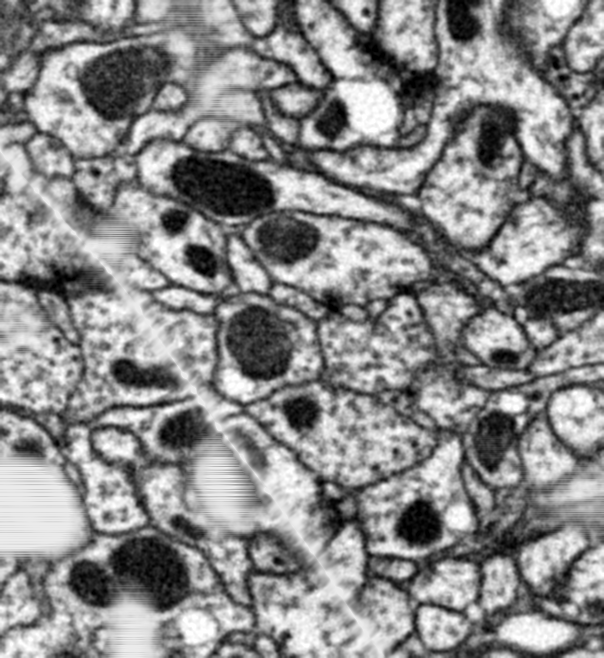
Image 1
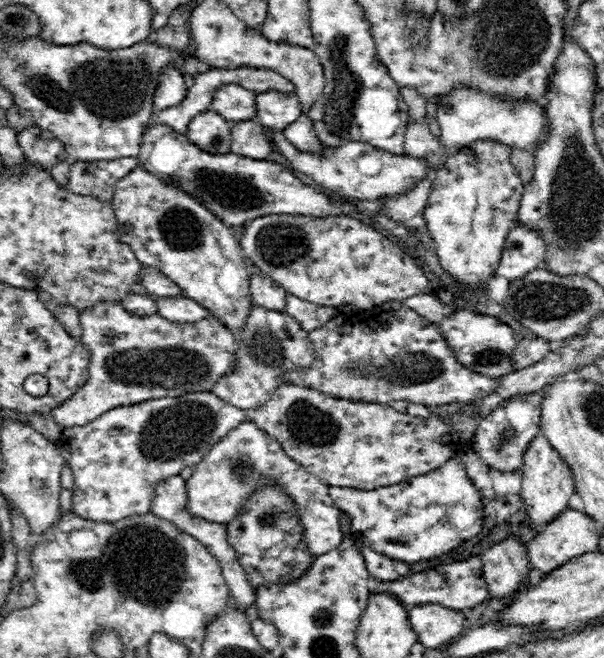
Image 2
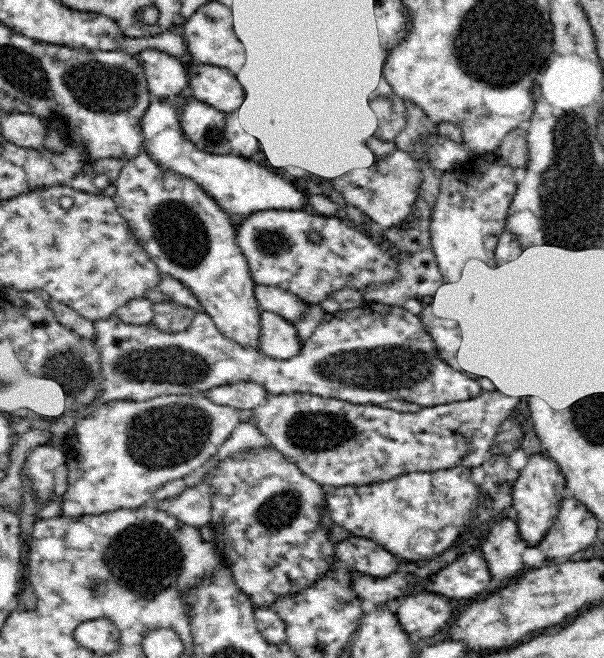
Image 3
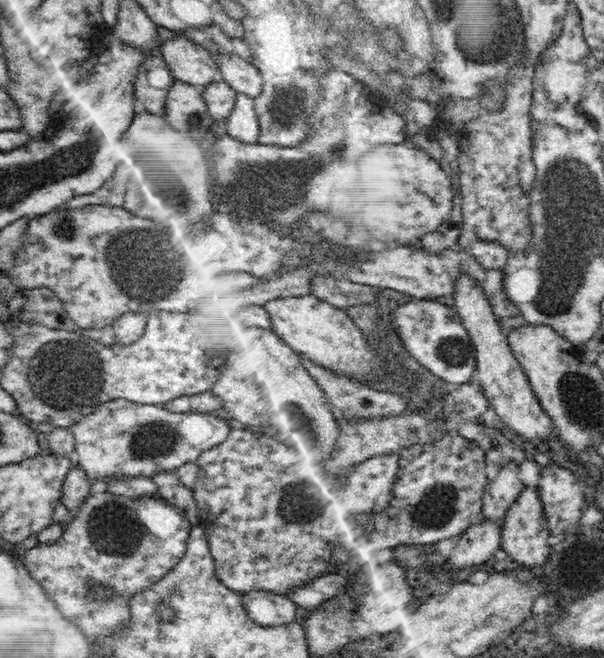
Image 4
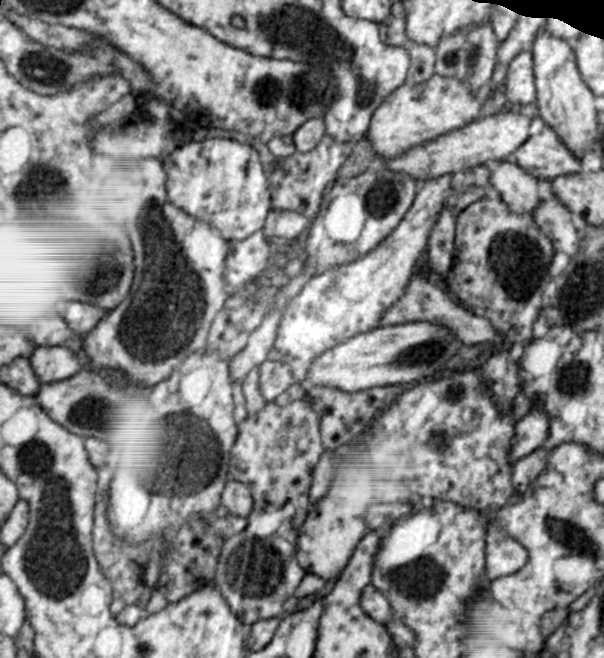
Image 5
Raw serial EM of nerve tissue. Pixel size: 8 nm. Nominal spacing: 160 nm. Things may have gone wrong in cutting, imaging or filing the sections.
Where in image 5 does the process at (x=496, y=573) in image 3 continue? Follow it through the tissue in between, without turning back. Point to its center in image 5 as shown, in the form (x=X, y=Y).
(x=519, y=190)

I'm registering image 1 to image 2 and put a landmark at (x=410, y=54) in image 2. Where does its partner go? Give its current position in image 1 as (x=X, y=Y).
(x=406, y=49)

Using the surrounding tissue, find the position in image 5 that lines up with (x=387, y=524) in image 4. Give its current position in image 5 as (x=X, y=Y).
(x=521, y=316)

